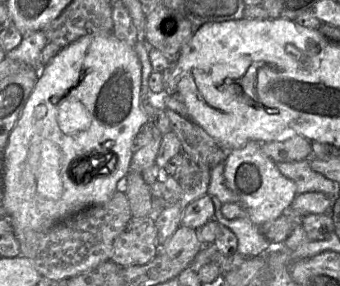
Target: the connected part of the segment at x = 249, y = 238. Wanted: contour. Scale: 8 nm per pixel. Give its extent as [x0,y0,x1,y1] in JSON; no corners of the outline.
[212,197,270,258]

